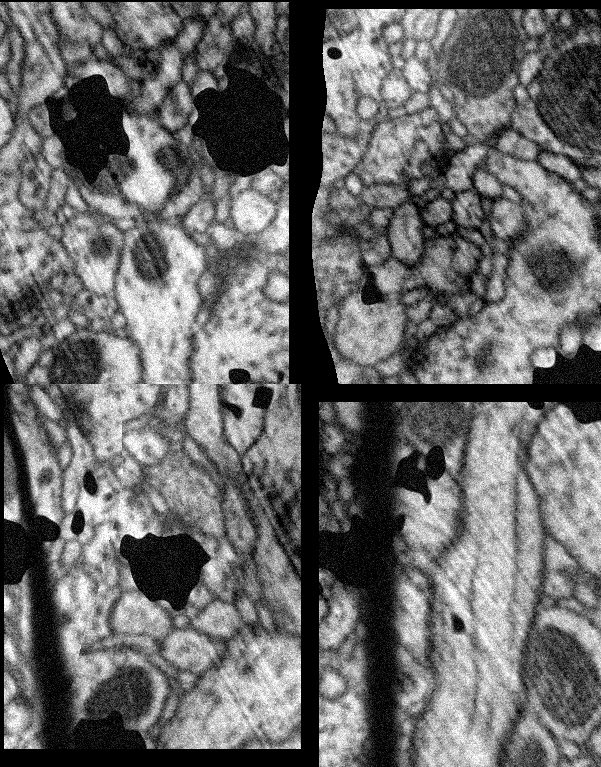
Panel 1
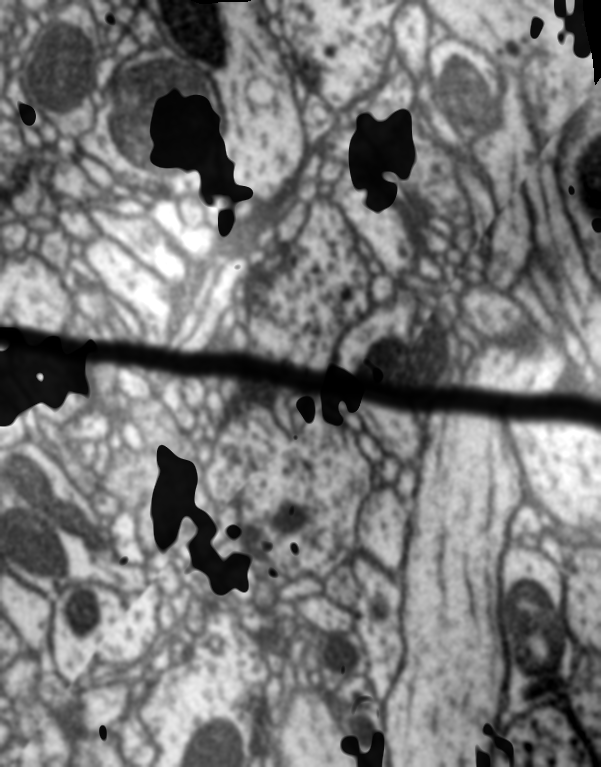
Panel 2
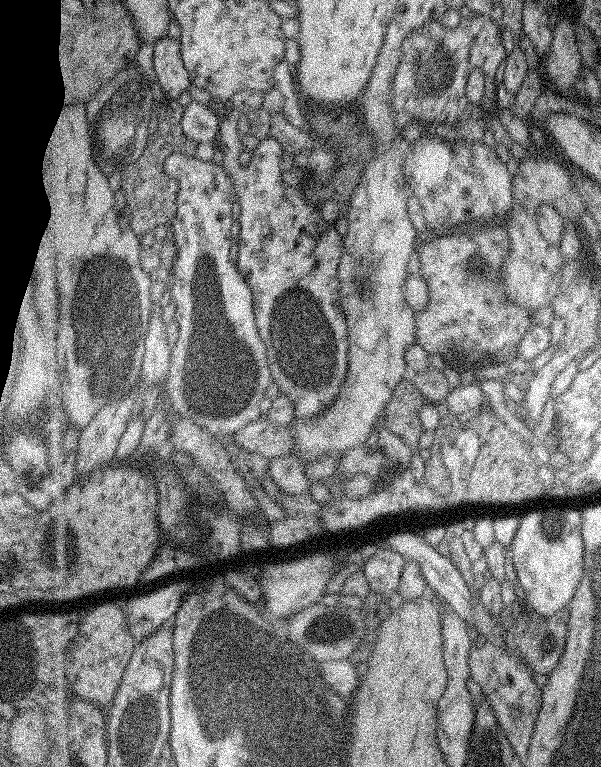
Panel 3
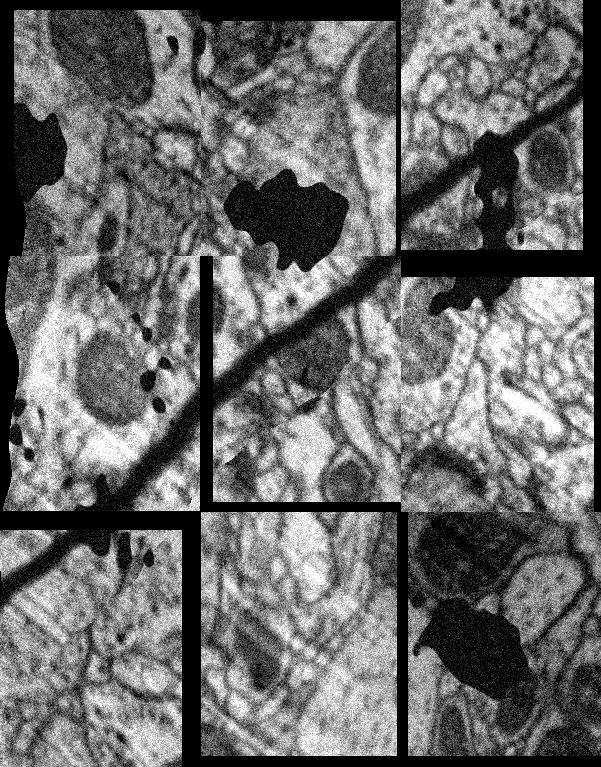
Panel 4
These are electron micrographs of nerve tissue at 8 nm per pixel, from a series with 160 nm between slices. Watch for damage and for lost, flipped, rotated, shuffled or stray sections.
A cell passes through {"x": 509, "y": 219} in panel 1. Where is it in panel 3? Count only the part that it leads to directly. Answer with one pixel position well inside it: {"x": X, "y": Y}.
{"x": 473, "y": 328}

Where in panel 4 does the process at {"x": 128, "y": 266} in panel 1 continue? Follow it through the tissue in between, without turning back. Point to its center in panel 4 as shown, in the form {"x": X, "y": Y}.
{"x": 538, "y": 591}

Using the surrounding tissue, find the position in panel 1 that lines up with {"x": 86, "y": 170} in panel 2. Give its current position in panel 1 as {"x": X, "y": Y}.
{"x": 513, "y": 152}

